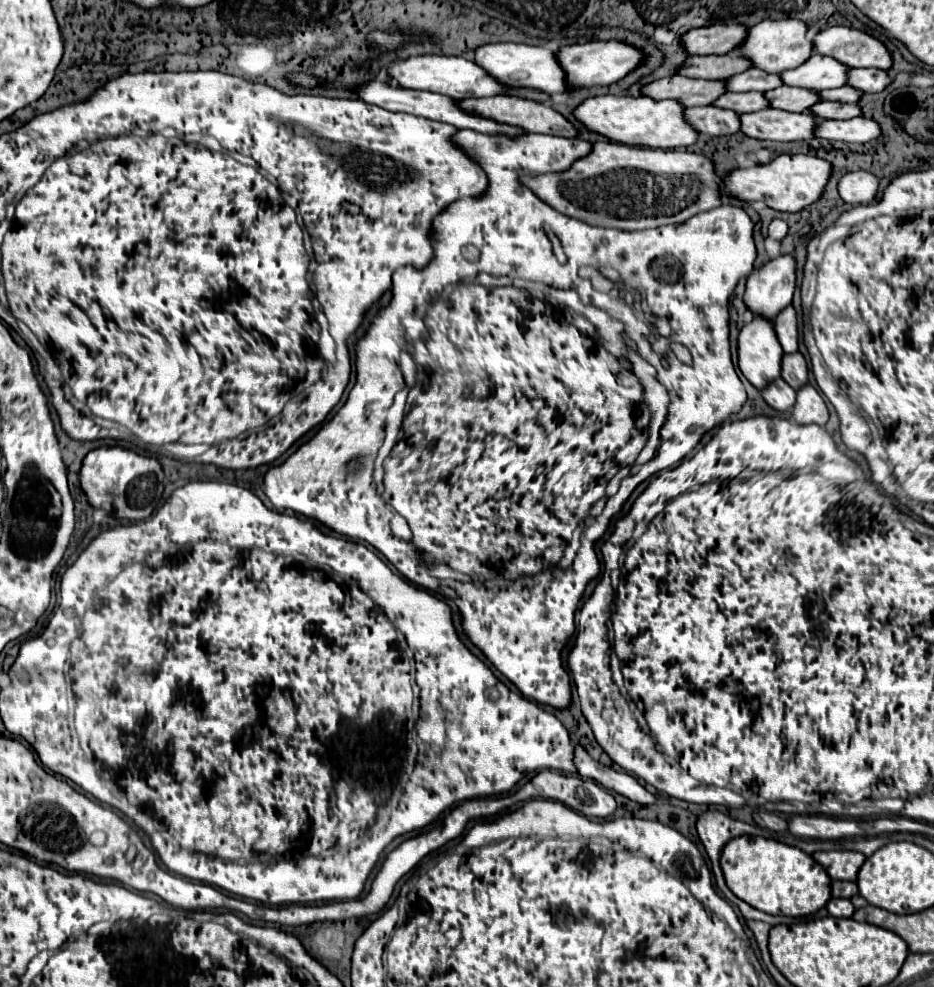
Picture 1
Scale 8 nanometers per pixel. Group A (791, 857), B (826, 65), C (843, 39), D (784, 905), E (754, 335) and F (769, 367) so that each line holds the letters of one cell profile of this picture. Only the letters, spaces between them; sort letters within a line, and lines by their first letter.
A D
B
C
E F

